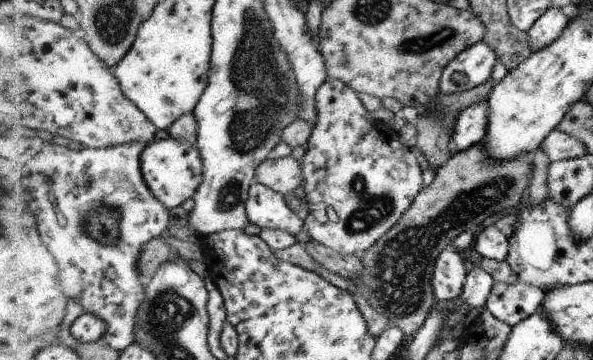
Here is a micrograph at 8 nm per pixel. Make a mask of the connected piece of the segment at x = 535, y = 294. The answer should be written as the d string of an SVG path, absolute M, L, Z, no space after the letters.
M495 282L486 300L486 309L512 328L538 312L546 299L546 292L524 283Z

